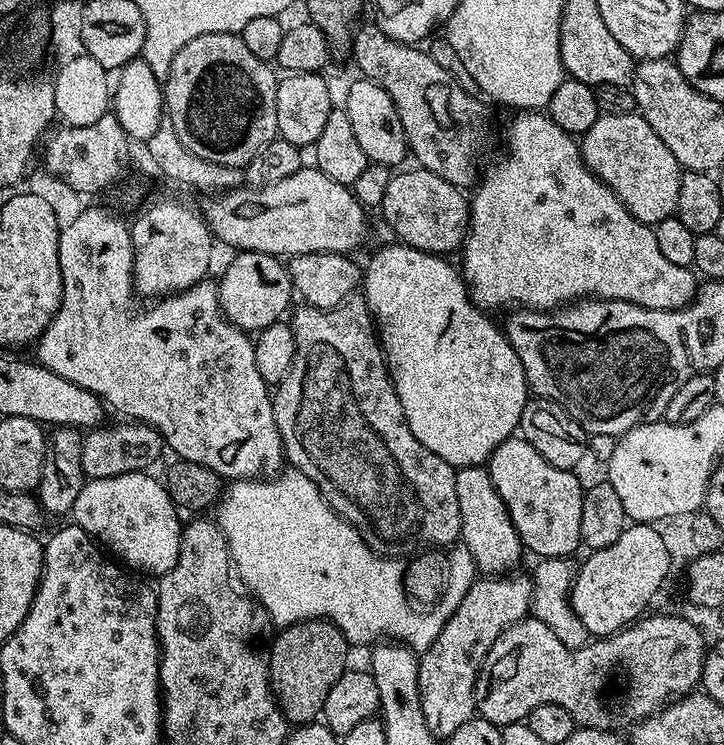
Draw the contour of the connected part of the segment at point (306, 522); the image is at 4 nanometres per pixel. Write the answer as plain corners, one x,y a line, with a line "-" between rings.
295,470
281,471
271,478
231,481
223,489
215,505
215,512
215,523
219,524
220,532
226,538
232,567
239,583
267,610
273,625
287,626
303,620
328,620
338,626
338,630
342,630
352,646
372,646
385,640
407,644
417,654
425,652
434,638
442,634
442,626
446,626
454,610
458,610
462,598
466,598
470,586
474,586
478,579
474,554
470,554
464,543
457,543
447,553
444,593
427,610
417,610
408,591
404,589
405,565
399,559
378,555
360,537
359,530
349,520
341,518
326,502
326,498
322,498
318,485
306,478
306,474

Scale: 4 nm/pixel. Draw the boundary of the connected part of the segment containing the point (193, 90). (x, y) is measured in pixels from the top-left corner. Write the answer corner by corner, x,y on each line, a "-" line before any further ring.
202,34
186,42
167,64
168,77
162,80
166,120
190,154
207,163
244,169
266,142
277,139
278,76
250,54
239,34

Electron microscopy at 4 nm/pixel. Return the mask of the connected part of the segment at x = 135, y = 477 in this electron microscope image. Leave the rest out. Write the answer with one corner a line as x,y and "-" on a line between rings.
147,471
127,472
101,480
88,480
82,486
82,494
78,494
70,516
121,565
127,566
133,573
159,578
168,573
174,562
178,562
182,519
168,497
167,487
148,475
152,474

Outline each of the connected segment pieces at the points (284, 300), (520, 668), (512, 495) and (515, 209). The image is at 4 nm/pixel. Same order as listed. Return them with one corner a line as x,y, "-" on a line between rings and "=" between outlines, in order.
237,251
233,256
236,257
225,266
224,273
218,279
220,309
224,311
228,323
249,334
261,332
271,324
281,323
293,307
292,300
294,301
294,289
287,263
281,257
261,252
=
645,615
643,618
629,624
627,628
621,628
615,636
593,639
584,648
580,649
567,649
562,644
561,639
554,634
554,631
546,626
545,622
538,621
535,618
525,618
519,620
516,624
509,624
508,629
496,639
494,646
490,646
490,650
486,654
484,664
481,666
480,673
476,679
476,711
478,716
499,726
519,724
527,721
530,710
534,710
534,706
553,704
554,706
562,706
565,710
570,710
570,714
576,719
577,725
582,728
631,729
639,724
641,720
647,718
647,716
652,716
655,712
659,712
661,708
679,700
680,697
689,695
701,683
703,678
706,645
704,646
704,636
700,633
699,626
691,624
684,616
652,615
=
516,434
492,451
486,467
520,535
521,545
527,551
529,548
534,557
571,557
572,551
581,547
585,485
580,484
575,471
546,462
530,442
=
520,110
515,113
516,116
508,124
508,129
504,132
504,157
501,158
497,164
492,164
488,169
483,169
482,175
479,177
478,183
475,185
474,191
470,196
470,211
468,213
468,235
464,237
462,245
462,253
464,252
464,268
462,267
462,275
464,283
468,286
468,295
476,304
477,308
481,310
492,310
488,308
504,308
503,310
511,309
513,306
520,308
534,308
537,310
555,310
563,305
571,304
581,298
599,298
601,300
625,300
631,304
641,304
643,308
675,308
677,310
683,309
685,304
692,301
698,287
697,277
694,275
692,268
683,268
682,266
674,266
674,262
670,262
658,246
658,238
655,231
649,225
638,222
638,218
634,218
626,210
626,206
622,206
622,202
614,194
614,190
610,190
610,186
606,186
601,180
596,177
589,168
584,165
584,159
580,157
580,146
577,137
570,132
564,132
562,126
558,126
549,118
547,114
540,110

